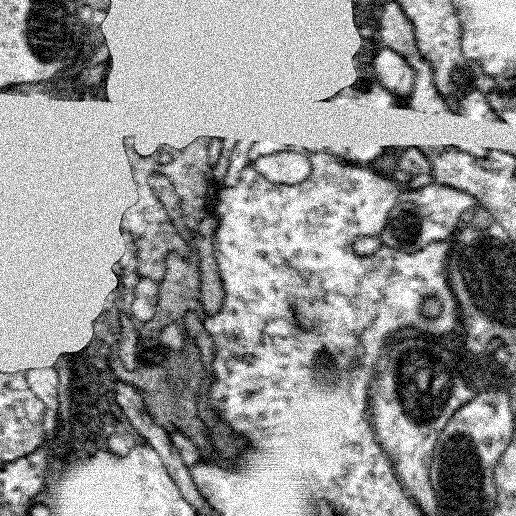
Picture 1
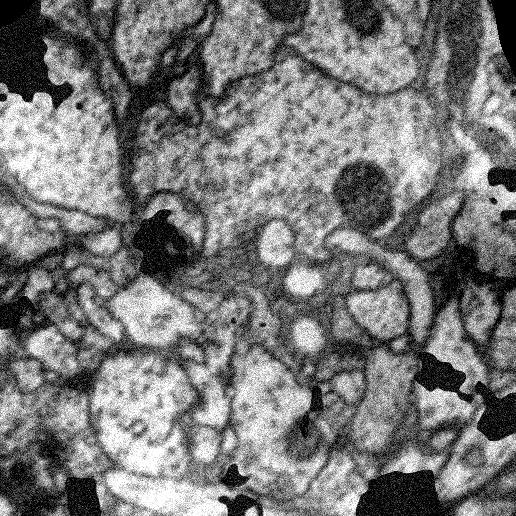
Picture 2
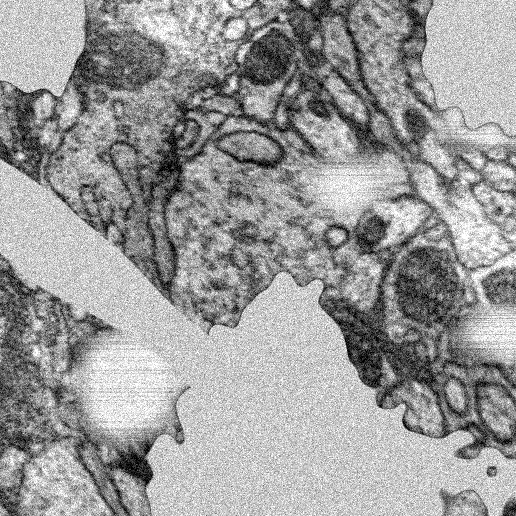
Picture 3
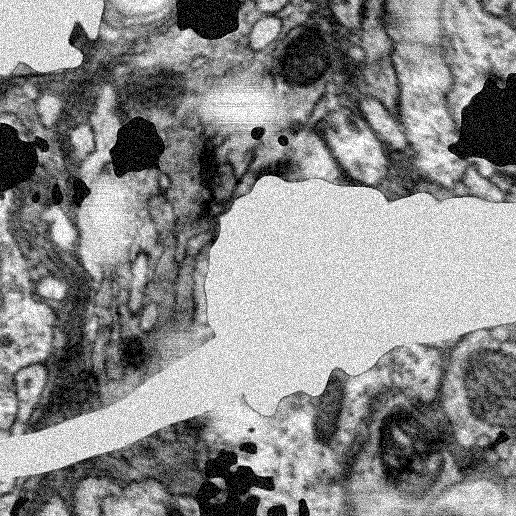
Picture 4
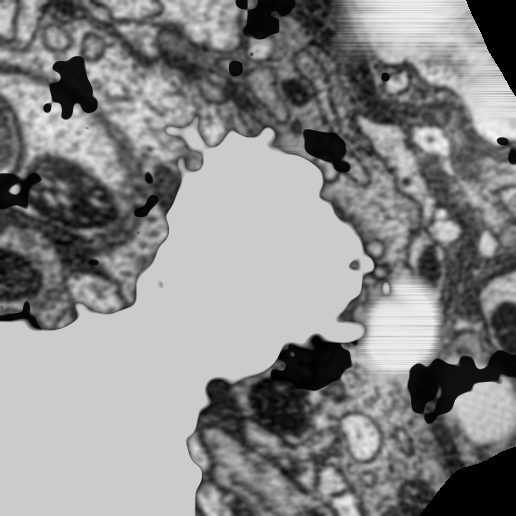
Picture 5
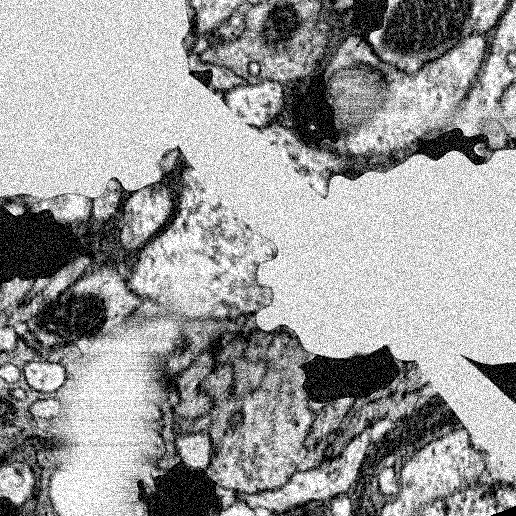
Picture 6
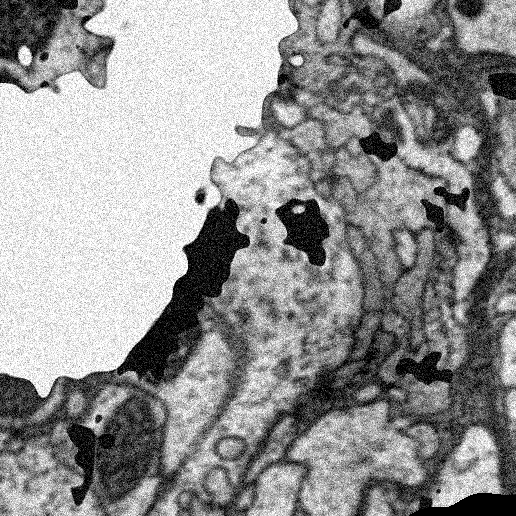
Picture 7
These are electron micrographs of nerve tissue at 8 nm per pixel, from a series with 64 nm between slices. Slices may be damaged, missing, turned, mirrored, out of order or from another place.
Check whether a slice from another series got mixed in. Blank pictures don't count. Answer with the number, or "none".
2

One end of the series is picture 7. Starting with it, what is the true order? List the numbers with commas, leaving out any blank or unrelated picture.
7, 6, 5, 4, 3, 1

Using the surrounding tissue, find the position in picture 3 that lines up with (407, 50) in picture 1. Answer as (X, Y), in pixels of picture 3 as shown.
(353, 76)

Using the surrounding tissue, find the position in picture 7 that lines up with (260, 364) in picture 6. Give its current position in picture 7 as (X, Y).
(357, 185)

